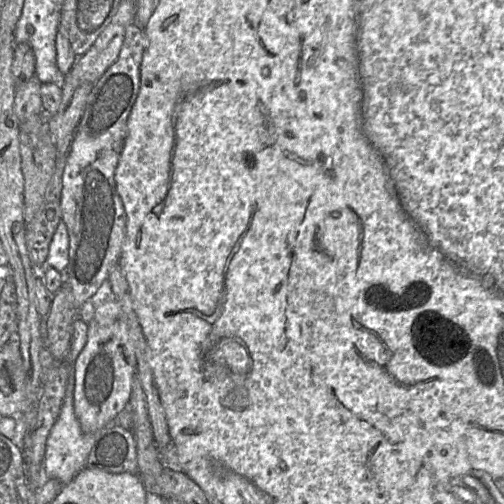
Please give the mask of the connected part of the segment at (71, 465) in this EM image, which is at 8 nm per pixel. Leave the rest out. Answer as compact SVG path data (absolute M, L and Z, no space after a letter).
M71 367L63 404L59 416L51 428L46 440L43 459L43 471L45 478L56 479L62 485L70 483L75 476L87 466L88 456L97 441L97 433L86 434L82 431L74 412L75 370Z

